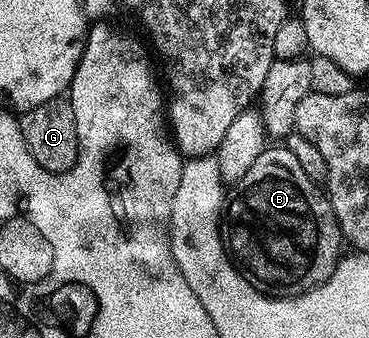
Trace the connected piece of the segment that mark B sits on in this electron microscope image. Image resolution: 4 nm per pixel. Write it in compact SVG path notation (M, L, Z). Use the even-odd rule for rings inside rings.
M266 146L259 154L259 157L252 163L252 166L249 167L248 172L240 178L237 184L233 185L231 192L234 193L232 193L231 196L229 193L228 199L224 204L224 223L221 225L220 231L226 245L226 253L230 255L230 260L234 263L235 268L237 268L246 279L252 282L254 288L275 298L293 298L302 296L306 292L311 292L316 286L325 284L329 276L336 270L338 261L343 255L344 249L342 249L342 244L344 245L344 237L338 225L336 214L330 205L329 195L319 187L316 181L308 178L308 174L304 174L304 169L300 167L300 162L296 158L296 154L292 154L284 146L278 146L278 148Z

